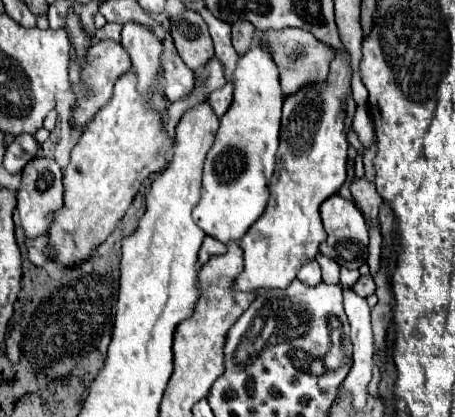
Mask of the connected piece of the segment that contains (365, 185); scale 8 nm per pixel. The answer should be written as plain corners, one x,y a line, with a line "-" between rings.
367,177
351,181
351,195
359,203
363,215
369,215
373,219
377,217
379,205
383,203
383,199
379,197
379,193
375,191
375,185

